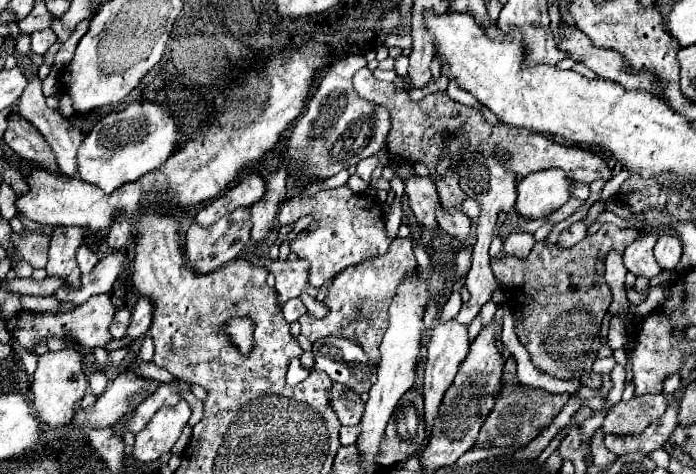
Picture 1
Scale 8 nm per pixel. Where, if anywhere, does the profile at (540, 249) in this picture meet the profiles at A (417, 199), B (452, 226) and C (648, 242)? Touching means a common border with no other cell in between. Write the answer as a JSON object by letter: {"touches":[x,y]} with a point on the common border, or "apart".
{"A":"apart","B":"apart","C":{"touches":[632,241]}}

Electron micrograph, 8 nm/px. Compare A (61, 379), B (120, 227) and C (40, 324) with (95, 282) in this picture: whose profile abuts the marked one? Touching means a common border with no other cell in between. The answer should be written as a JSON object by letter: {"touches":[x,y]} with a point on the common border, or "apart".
{"A":"apart","B":{"touches":[116,249]},"C":{"touches":[92,296]}}

